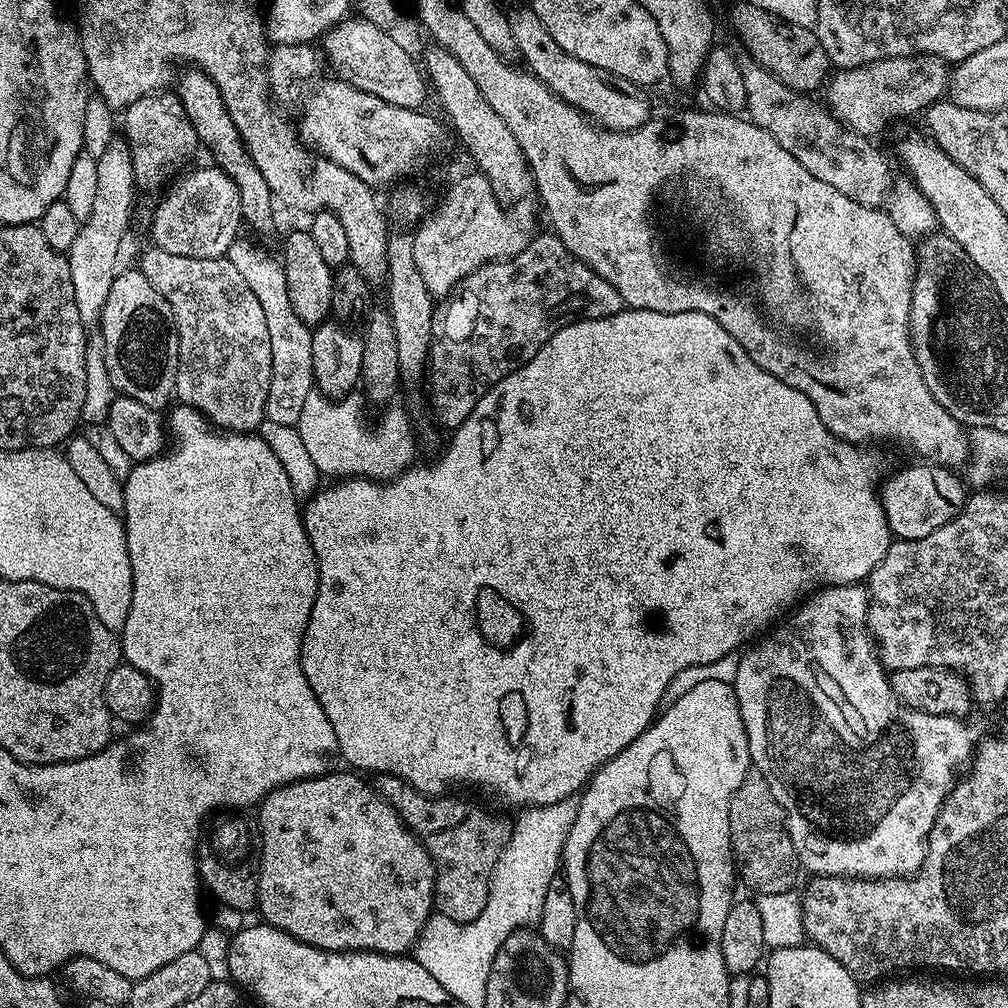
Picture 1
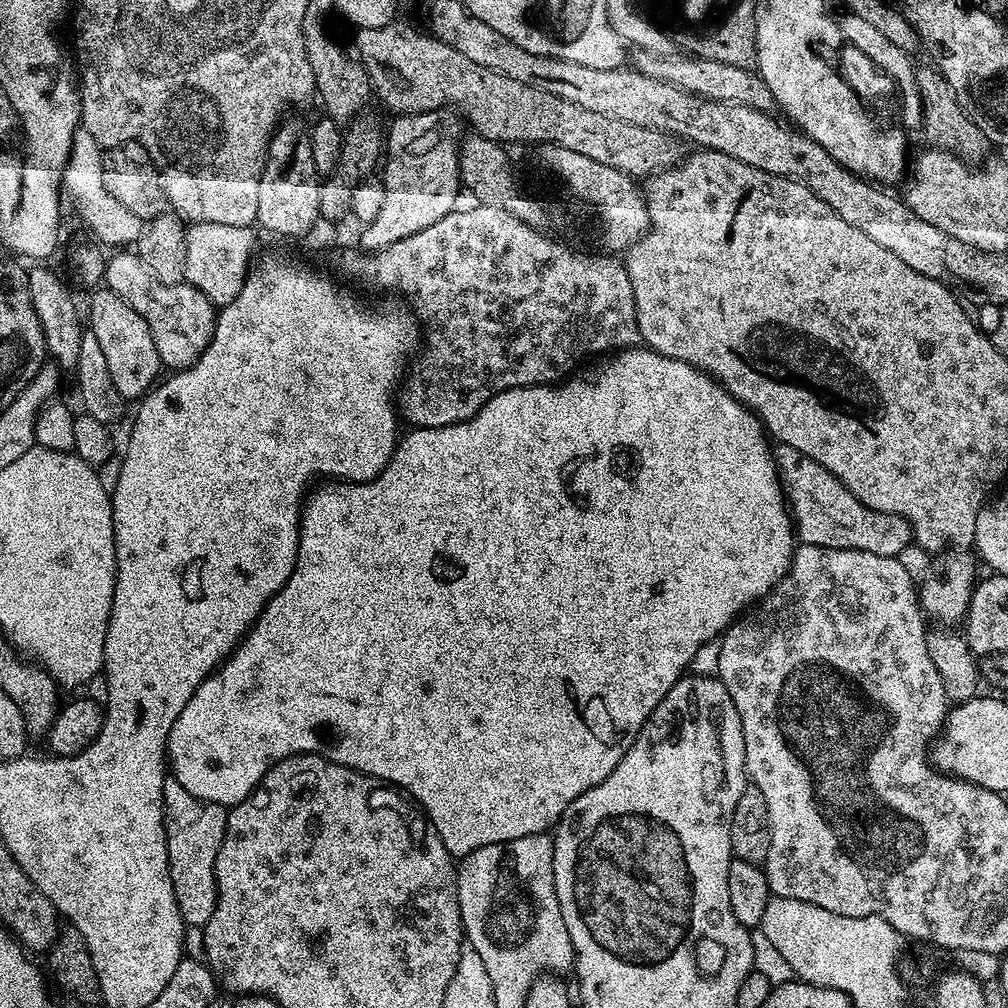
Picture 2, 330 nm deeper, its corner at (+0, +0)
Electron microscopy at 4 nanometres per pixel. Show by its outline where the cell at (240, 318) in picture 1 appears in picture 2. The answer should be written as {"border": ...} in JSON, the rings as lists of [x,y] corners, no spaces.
{"border":[[[120,250],[115,254],[116,257],[107,261],[103,283],[118,298],[134,306],[138,314],[142,314],[146,326],[150,326],[154,346],[158,346],[158,358],[165,369],[189,368],[212,340],[216,329],[217,305],[187,282],[163,284],[152,275],[135,251]]]}

